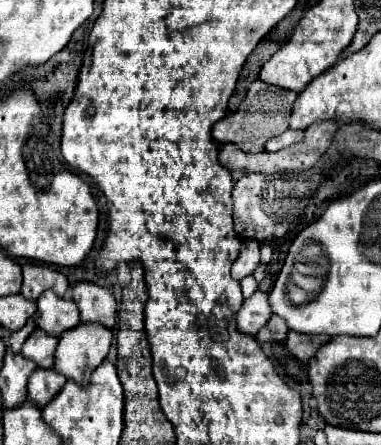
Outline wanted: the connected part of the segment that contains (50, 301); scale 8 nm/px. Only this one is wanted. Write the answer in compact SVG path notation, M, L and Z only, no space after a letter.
M47 290L37 300L37 312L33 314L35 326L49 336L61 336L79 324L79 312L73 300L65 300Z

